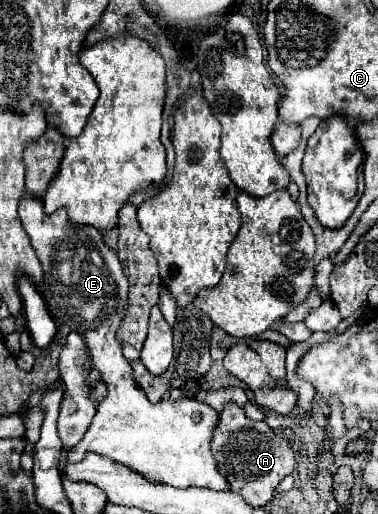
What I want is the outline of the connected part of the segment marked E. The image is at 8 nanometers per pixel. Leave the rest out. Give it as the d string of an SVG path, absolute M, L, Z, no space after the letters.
M26 194L20 200L20 220L30 236L32 248L42 262L44 268L44 284L38 288L40 296L44 298L52 318L58 322L70 324L72 330L78 330L80 336L88 342L90 354L92 354L92 364L102 372L102 382L108 386L108 396L100 402L98 412L94 416L92 426L88 428L86 436L66 452L66 462L78 462L84 460L86 454L94 452L100 456L110 458L114 464L126 466L132 472L138 472L146 476L148 480L154 480L156 484L168 484L176 488L210 488L210 490L230 490L230 484L226 484L226 478L222 476L220 468L216 466L214 454L212 454L212 438L214 438L214 428L218 426L218 412L210 408L204 402L190 400L190 398L180 398L180 400L170 400L168 396L160 400L158 404L152 404L146 394L136 386L134 376L132 376L132 366L130 362L122 356L122 344L116 338L116 330L120 328L122 314L126 312L126 302L128 302L128 280L122 272L118 256L104 244L102 234L94 226L78 226L74 228L68 222L66 210L60 208L54 214L44 214L42 210L42 200L32 198Z

